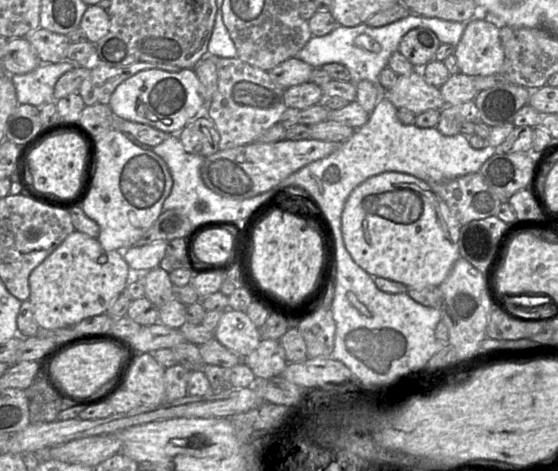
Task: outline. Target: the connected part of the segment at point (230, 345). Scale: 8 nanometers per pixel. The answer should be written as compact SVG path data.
M233 309L223 313L214 331L214 338L239 357L249 355L262 340L259 328L247 313Z

